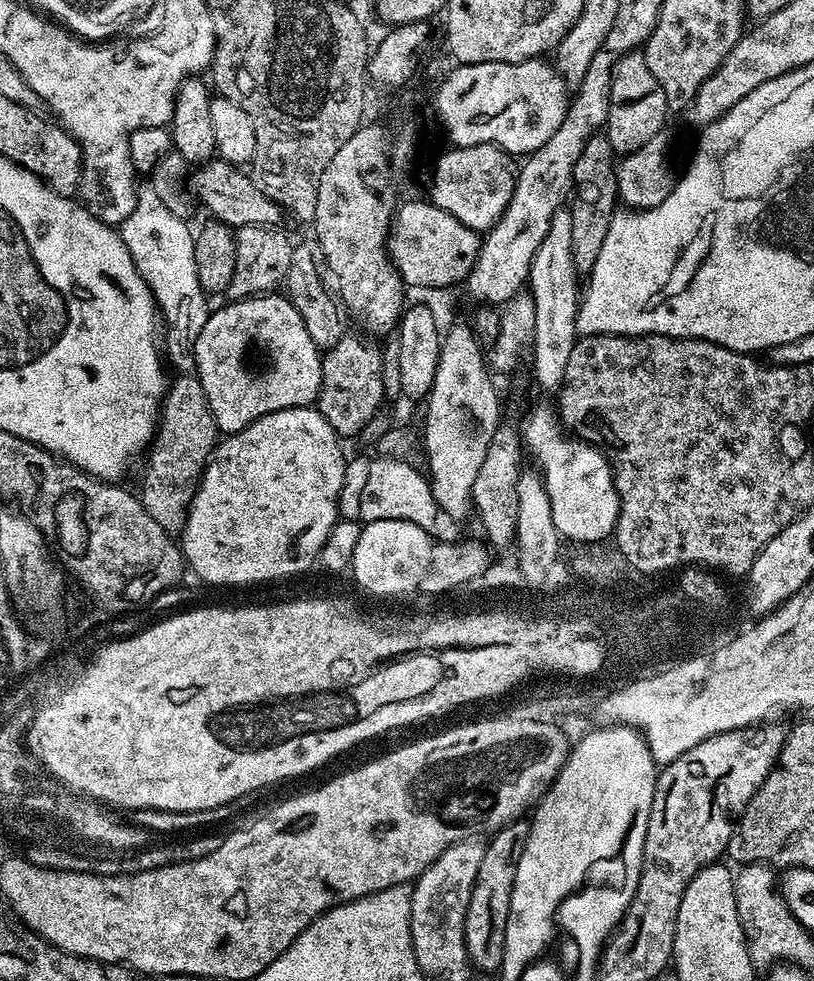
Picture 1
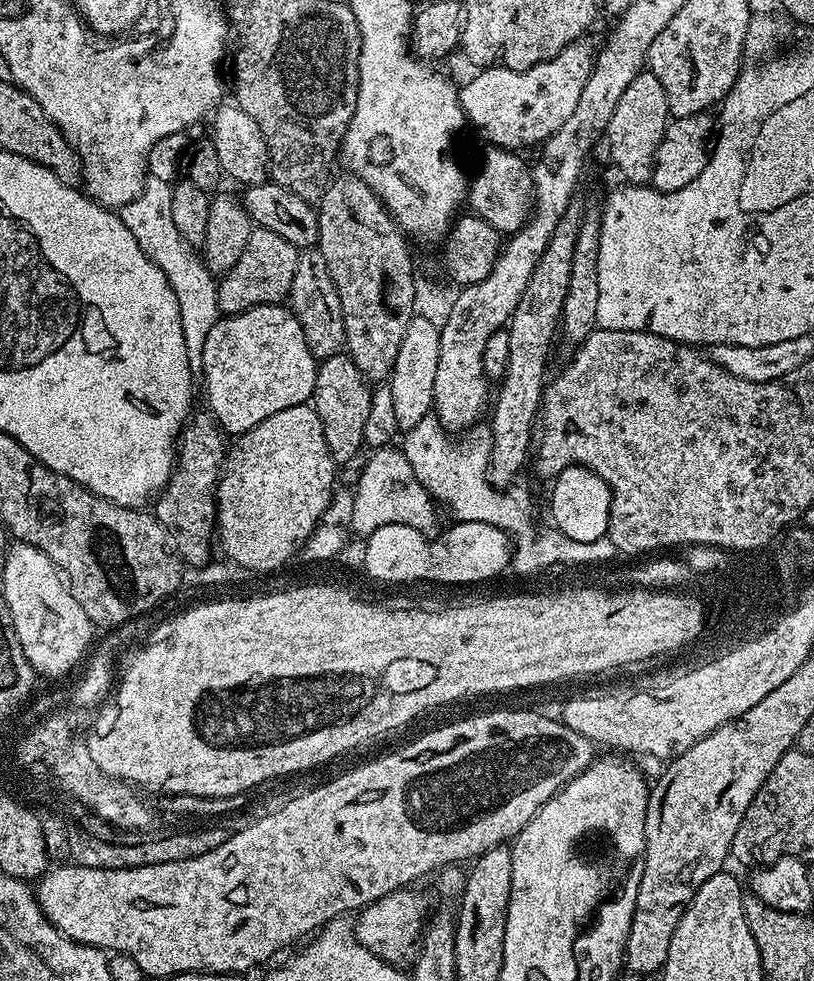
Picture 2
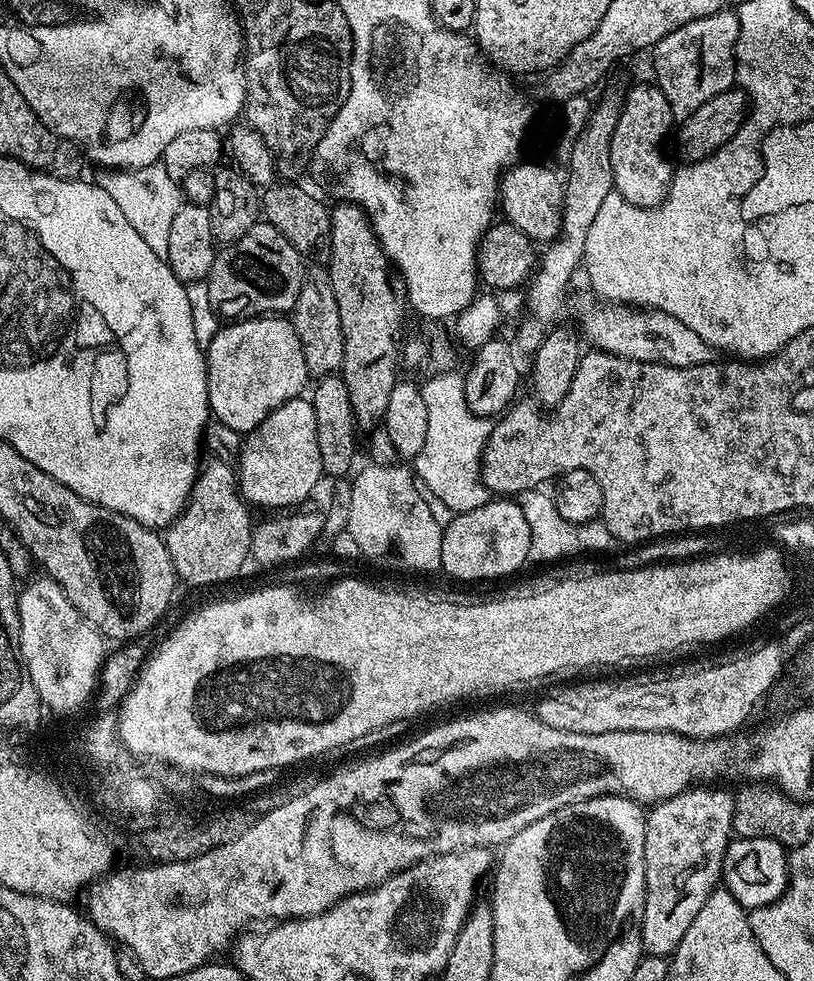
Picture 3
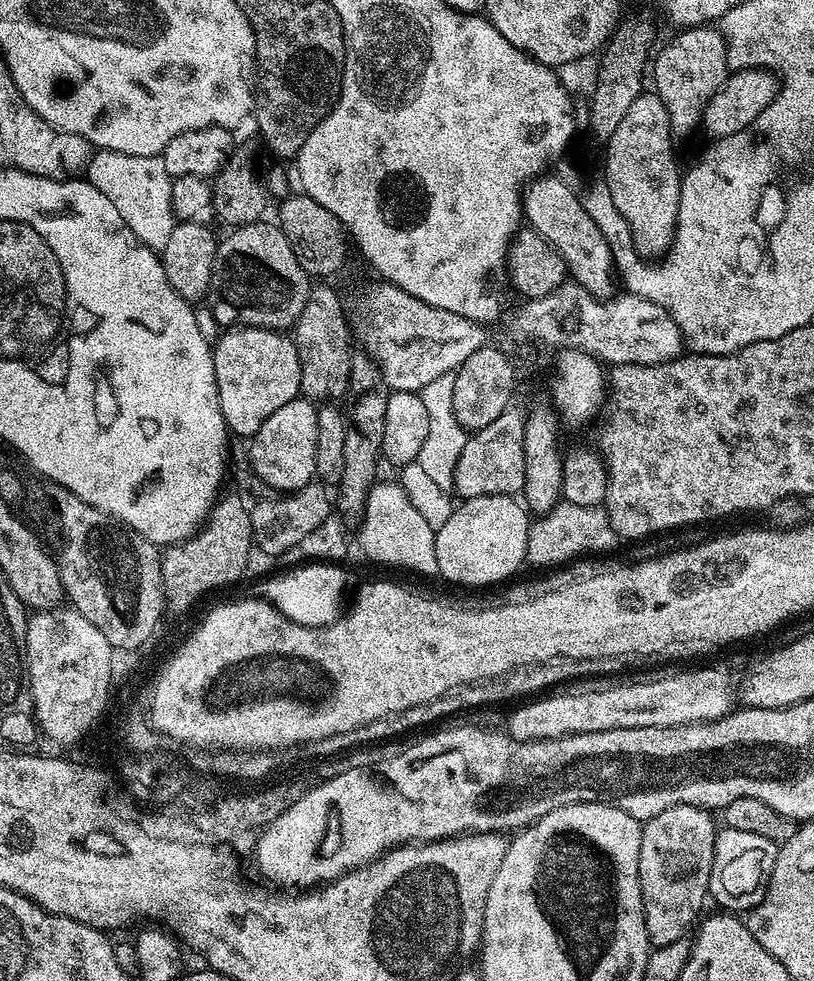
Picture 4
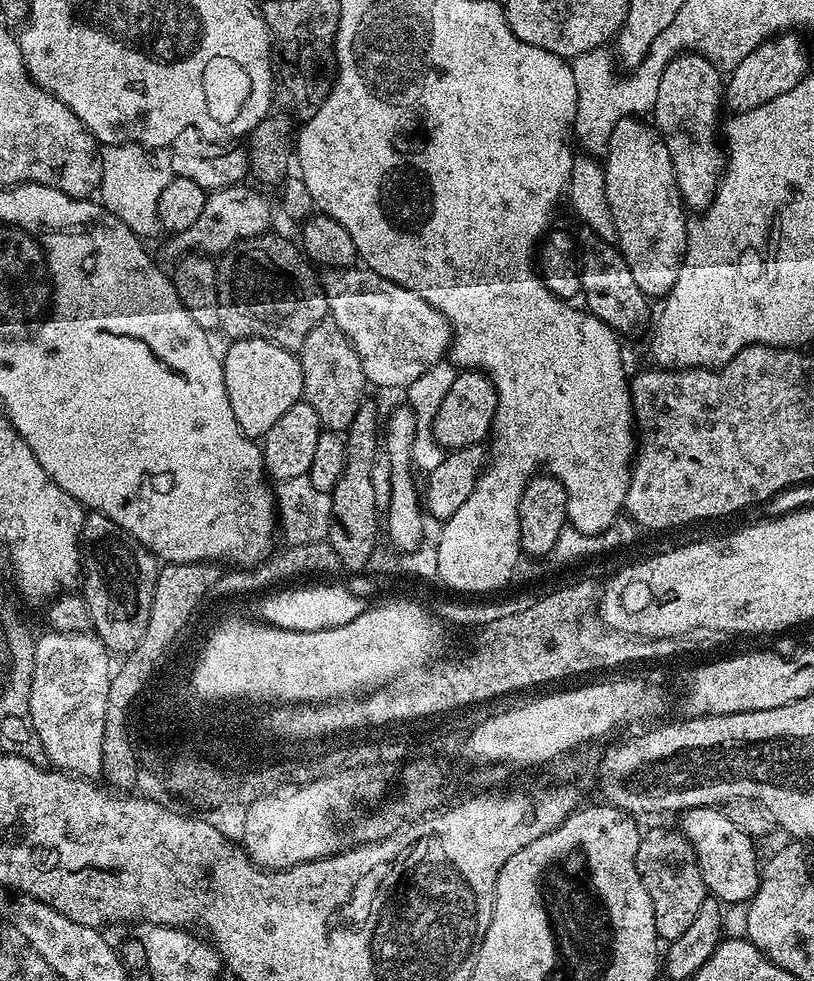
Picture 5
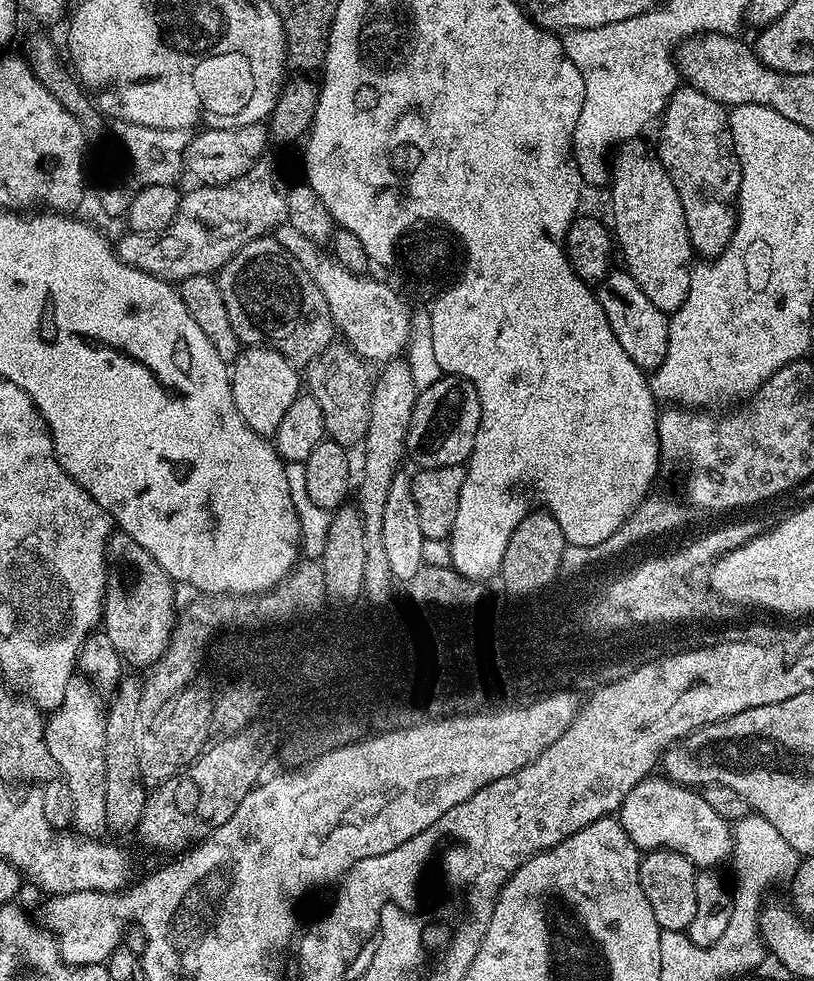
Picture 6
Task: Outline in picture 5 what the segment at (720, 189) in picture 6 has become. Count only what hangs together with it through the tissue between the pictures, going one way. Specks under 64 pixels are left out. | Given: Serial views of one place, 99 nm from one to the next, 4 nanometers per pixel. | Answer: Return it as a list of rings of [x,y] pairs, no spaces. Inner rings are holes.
[[[689,50],[675,56],[662,70],[662,82],[659,83],[657,101],[654,102],[651,115],[654,117],[656,129],[664,137],[664,145],[670,154],[670,162],[674,166],[676,188],[680,192],[681,201],[689,209],[703,210],[712,204],[716,192],[720,189],[720,180],[724,177],[726,169],[726,152],[716,141],[718,124],[716,128],[716,111],[722,108],[722,76],[721,69],[711,64],[704,55]]]

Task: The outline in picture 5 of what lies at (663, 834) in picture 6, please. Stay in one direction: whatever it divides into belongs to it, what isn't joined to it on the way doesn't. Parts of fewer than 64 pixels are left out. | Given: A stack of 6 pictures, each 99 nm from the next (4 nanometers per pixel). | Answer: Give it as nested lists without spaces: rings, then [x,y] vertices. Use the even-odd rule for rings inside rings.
[[[716,806],[687,809],[679,820],[679,831],[684,833],[698,858],[705,889],[724,906],[740,906],[751,900],[760,885],[761,869],[758,860],[756,864],[753,837],[742,834],[742,830],[738,830],[738,826],[734,826]]]

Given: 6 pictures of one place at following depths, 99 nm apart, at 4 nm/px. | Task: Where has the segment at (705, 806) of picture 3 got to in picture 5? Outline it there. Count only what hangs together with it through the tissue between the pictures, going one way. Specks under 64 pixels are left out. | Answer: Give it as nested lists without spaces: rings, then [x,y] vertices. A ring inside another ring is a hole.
[[[672,828],[645,831],[641,835],[636,855],[640,881],[642,886],[646,886],[646,894],[650,894],[650,902],[654,906],[656,935],[664,942],[679,938],[689,928],[706,899],[704,875],[698,866],[698,858],[684,833]]]

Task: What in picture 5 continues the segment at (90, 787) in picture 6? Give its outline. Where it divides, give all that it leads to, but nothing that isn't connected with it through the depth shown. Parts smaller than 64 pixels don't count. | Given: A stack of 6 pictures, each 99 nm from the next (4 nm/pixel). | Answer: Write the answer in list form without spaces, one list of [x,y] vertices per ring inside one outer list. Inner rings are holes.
[[[48,630],[34,643],[30,718],[44,747],[47,763],[73,776],[99,777],[102,773],[102,734],[106,730],[106,698],[114,671],[110,649],[91,631]]]

